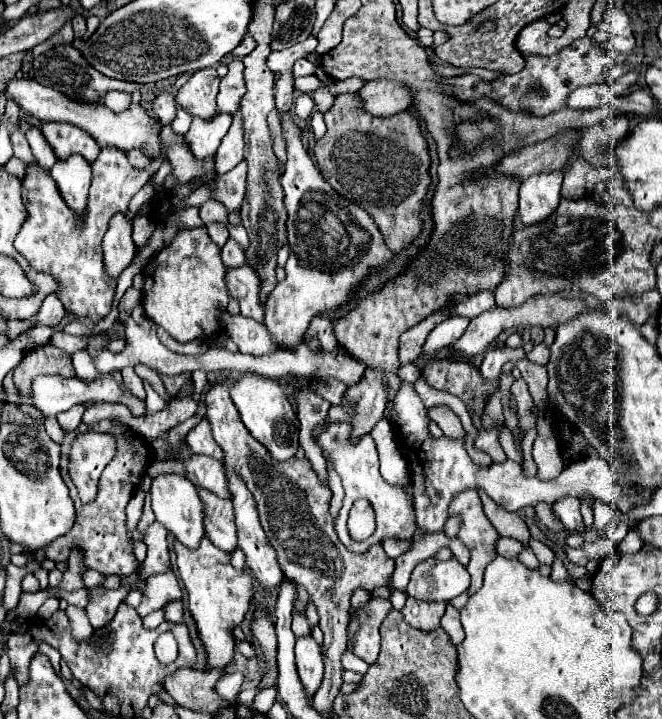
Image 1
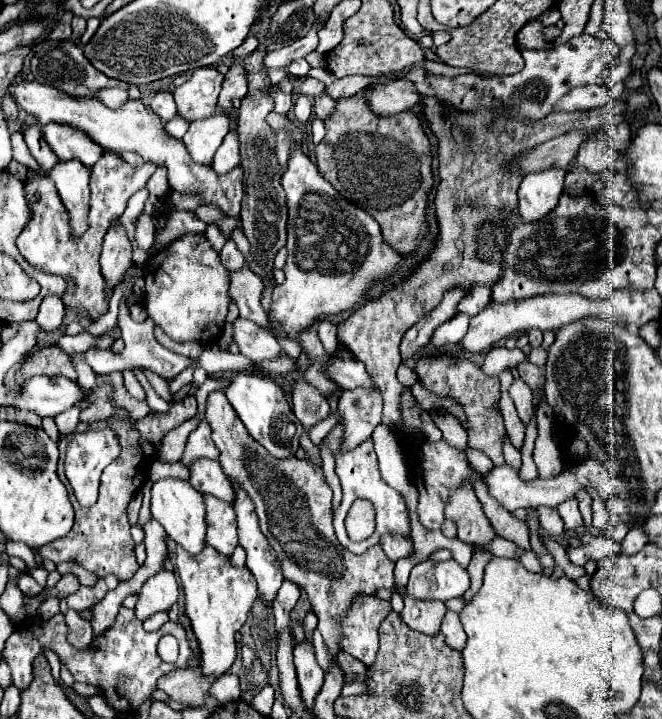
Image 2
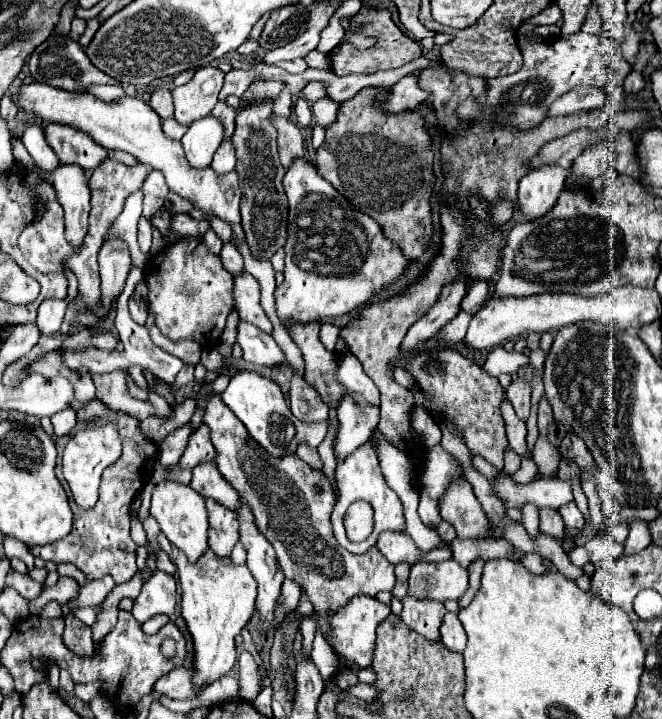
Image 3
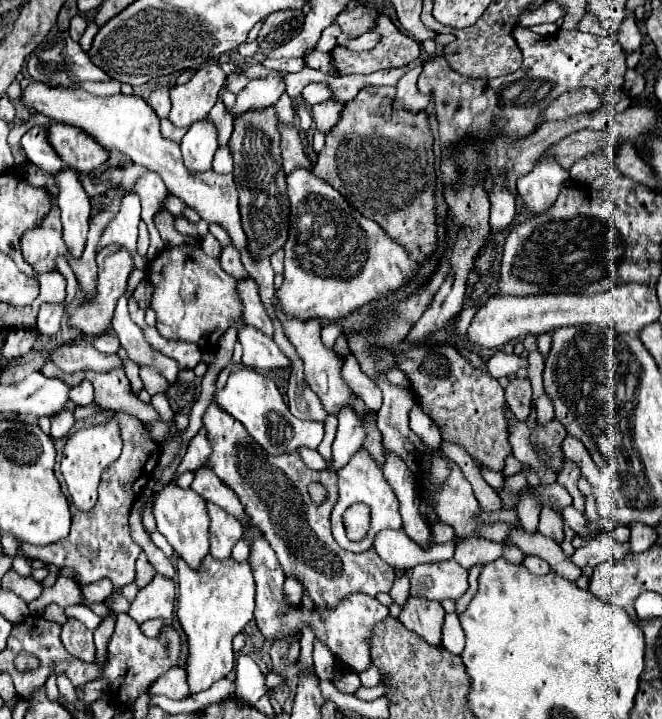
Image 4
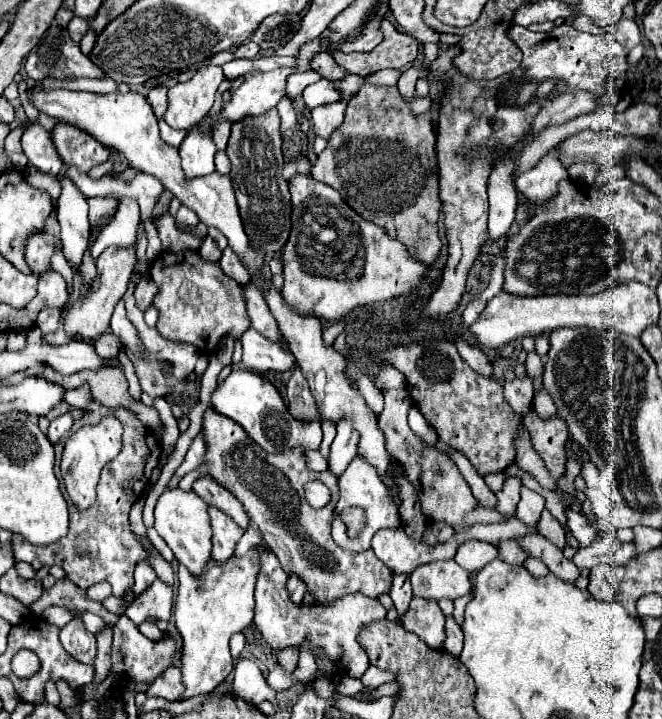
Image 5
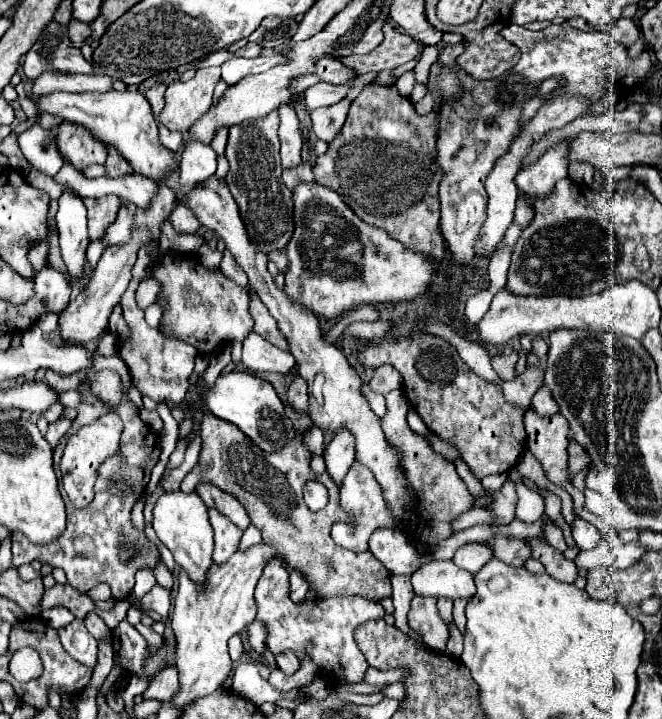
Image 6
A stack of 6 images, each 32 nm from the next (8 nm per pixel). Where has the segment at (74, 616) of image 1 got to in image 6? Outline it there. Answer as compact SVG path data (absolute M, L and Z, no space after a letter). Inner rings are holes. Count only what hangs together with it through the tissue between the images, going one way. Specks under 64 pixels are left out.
M72 620L68 626L58 630L60 642L64 646L64 650L78 662L94 668L96 666L96 658L98 658L98 644L94 640L94 636L86 630L82 620Z

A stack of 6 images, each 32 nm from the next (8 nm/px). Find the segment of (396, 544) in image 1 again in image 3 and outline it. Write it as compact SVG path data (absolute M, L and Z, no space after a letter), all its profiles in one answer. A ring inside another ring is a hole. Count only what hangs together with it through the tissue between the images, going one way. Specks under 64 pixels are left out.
M382 532L378 536L376 548L380 550L380 554L390 562L390 564L418 564L418 562L442 562L452 558L452 550L450 546L438 546L430 552L420 552L412 542L408 542L408 534L406 532Z

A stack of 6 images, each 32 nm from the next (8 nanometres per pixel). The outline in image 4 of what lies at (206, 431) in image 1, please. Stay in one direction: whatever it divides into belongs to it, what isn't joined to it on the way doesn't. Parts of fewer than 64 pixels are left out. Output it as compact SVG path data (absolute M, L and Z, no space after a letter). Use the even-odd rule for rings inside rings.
M202 428L202 430L194 436L194 440L190 442L188 452L186 452L182 464L178 466L178 474L180 474L180 472L188 472L188 470L190 470L190 472L198 470L200 464L206 462L208 452L210 452L210 444L208 444L208 438L204 436L204 428Z

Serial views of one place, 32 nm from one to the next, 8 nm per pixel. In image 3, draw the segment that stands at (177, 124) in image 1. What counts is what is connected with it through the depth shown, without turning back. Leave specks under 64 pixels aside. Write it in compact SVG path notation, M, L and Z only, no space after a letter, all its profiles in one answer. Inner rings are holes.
M172 118L162 122L162 132L164 132L168 138L172 138L172 140L180 140L186 130L188 130L188 128L184 128L184 126L176 126Z

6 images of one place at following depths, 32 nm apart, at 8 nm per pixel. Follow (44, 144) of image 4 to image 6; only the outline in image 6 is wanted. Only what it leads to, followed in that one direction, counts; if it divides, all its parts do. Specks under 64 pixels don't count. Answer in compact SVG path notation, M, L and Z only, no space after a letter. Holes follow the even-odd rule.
M34 124L20 134L18 146L24 158L48 176L54 176L64 164L64 158L56 146L56 130L44 130L40 124Z

